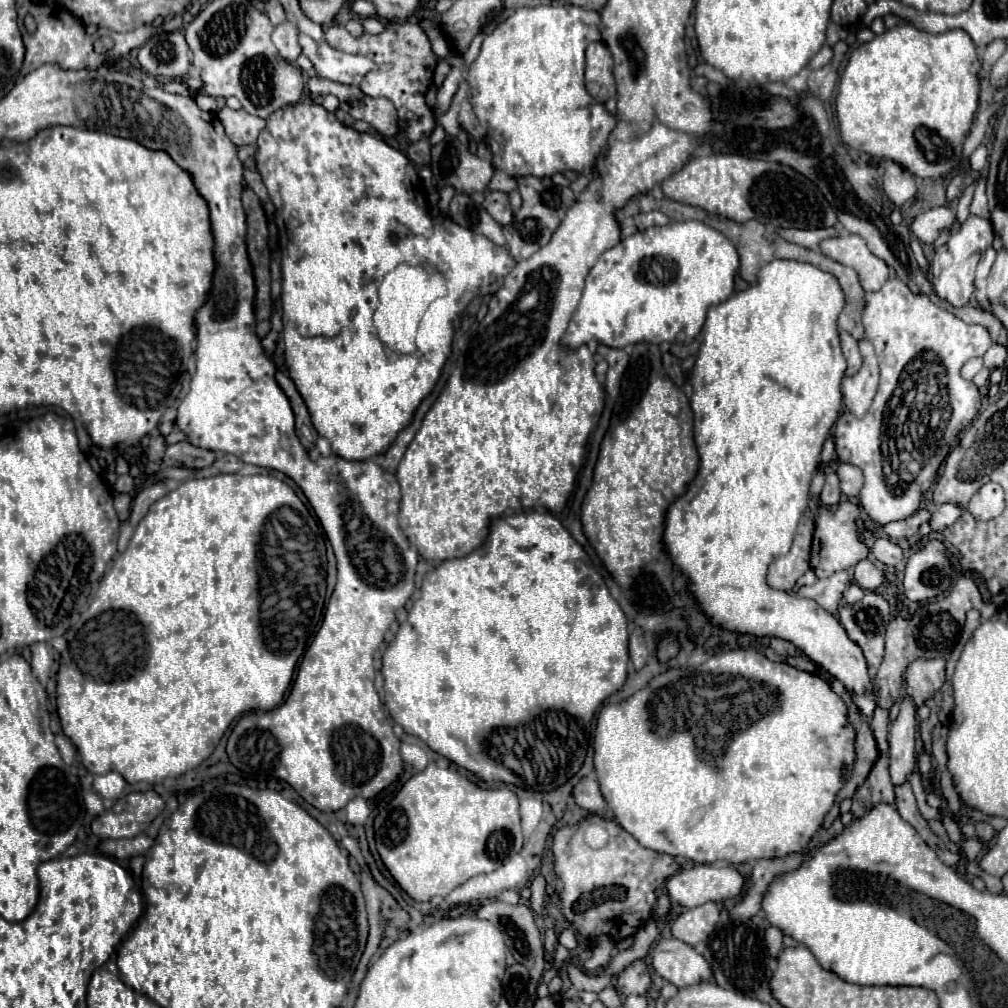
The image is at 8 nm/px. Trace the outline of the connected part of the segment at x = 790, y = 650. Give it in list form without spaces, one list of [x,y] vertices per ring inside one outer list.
[[[772,638],[770,640],[770,648],[780,654],[780,656],[796,656],[798,654],[798,648],[794,648],[790,642],[786,640],[778,640],[778,638]]]

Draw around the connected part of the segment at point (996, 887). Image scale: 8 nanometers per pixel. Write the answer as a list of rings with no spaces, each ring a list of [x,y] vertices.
[[[978,870],[978,876],[986,882],[986,890],[988,892],[1002,892],[1002,882],[1000,882],[998,876],[990,876],[990,874],[980,872],[980,870]]]

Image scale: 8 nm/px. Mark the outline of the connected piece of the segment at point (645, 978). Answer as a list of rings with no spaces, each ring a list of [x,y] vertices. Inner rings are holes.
[[[634,960],[618,980],[618,992],[628,996],[628,994],[644,994],[650,986],[650,976],[644,960]]]

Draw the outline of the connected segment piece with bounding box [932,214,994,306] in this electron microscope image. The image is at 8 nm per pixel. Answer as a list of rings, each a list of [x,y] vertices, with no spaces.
[[[970,214],[968,220],[962,222],[960,228],[950,236],[950,240],[944,246],[936,248],[936,254],[932,260],[932,284],[940,298],[948,300],[954,306],[966,306],[970,302],[970,296],[974,292],[974,270],[980,260],[982,248],[986,250],[992,246],[992,236],[994,232],[990,222]]]

